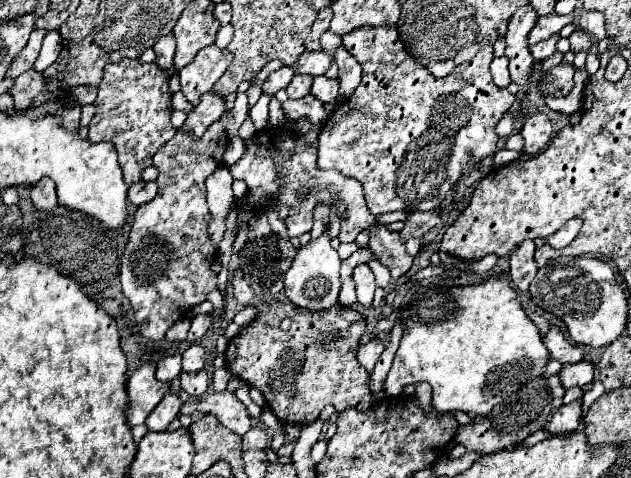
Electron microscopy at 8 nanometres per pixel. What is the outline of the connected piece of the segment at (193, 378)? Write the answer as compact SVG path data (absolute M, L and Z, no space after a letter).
M200 370L198 374L186 374L186 372L180 374L180 386L182 386L182 390L186 390L190 396L200 396L200 394L204 394L204 392L208 390L208 384L210 384L210 380L208 380L206 370Z

